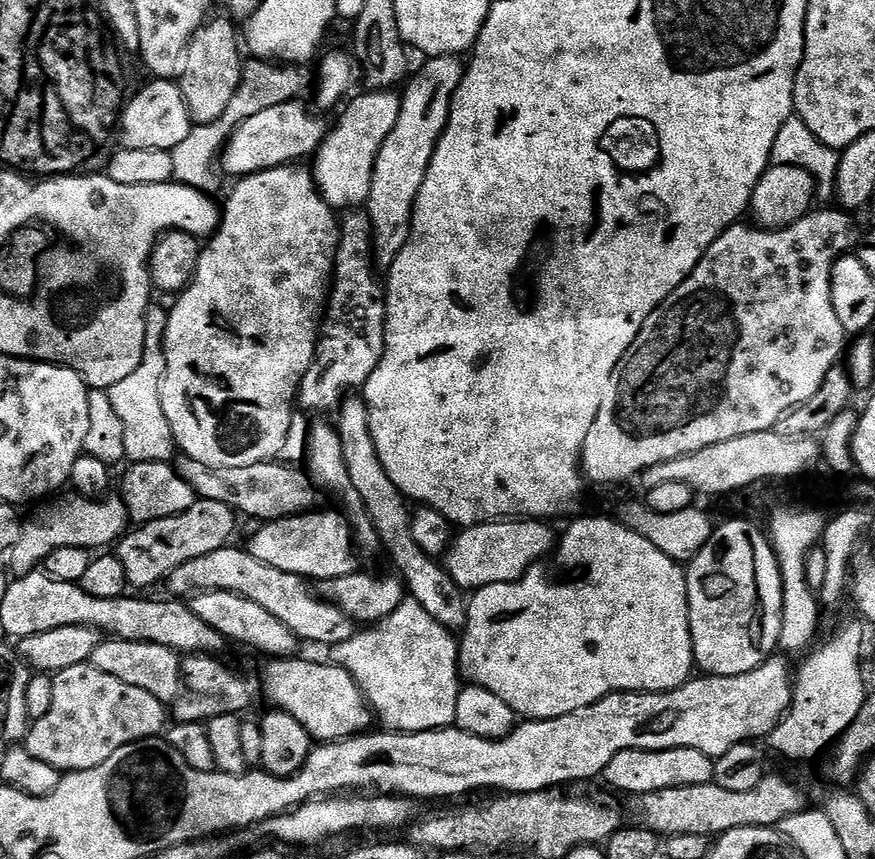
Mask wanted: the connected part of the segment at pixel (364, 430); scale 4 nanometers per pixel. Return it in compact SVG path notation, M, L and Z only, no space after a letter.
M349 395L339 409L338 415L340 415L338 431L342 438L351 481L354 482L354 488L358 490L364 508L374 522L376 532L380 535L382 548L392 555L397 568L395 571L404 581L411 599L417 600L436 622L442 622L442 626L450 630L463 630L468 625L469 597L465 589L456 585L443 563L439 559L427 556L418 546L418 542L414 542L409 501L400 493L398 486L390 482L390 474L386 474L378 458L378 450L374 446L374 438L370 430L368 405L365 404L363 395Z

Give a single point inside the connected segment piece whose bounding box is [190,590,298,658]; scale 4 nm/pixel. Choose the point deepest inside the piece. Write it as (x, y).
(228, 614)

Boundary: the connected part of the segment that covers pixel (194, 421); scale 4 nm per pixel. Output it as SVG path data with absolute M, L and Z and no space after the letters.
M304 166L271 168L237 179L233 183L236 185L233 186L228 201L223 201L222 204L220 227L203 245L194 278L187 288L175 297L176 305L171 305L168 313L168 325L164 335L166 374L160 387L162 410L166 410L166 418L170 422L177 449L198 462L206 462L206 466L250 466L263 460L271 461L283 453L294 415L292 404L294 408L300 395L300 383L306 370L310 370L316 353L316 341L332 283L332 270L336 267L340 222L337 213L324 201L324 195L316 187L313 173L307 167L300 167Z

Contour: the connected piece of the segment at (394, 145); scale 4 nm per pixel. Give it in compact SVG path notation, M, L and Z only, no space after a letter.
M434 56L425 59L420 70L409 77L401 95L401 110L394 130L386 138L375 166L366 211L372 223L372 250L377 269L391 268L394 258L406 246L412 229L412 211L418 190L425 180L429 160L448 121L449 106L464 77L459 57Z

